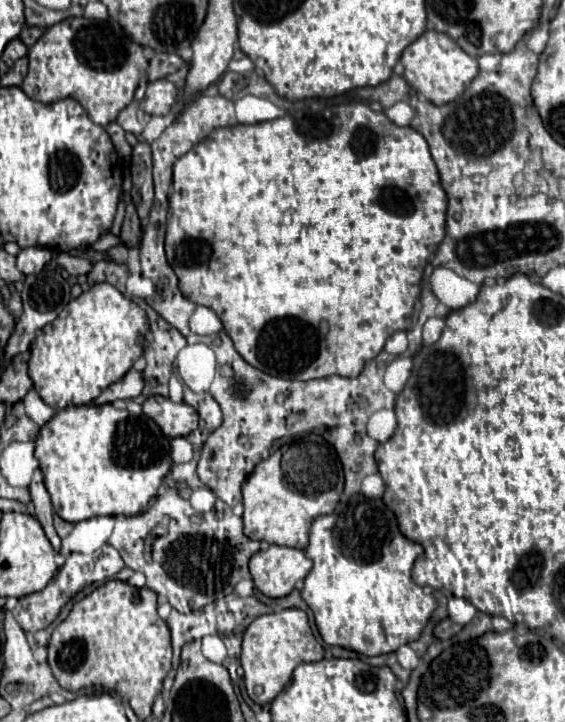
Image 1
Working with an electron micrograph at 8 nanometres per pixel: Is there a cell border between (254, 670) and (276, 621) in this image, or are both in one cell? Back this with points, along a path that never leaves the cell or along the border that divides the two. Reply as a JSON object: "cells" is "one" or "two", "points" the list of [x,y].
{"cells":"one","points":[[268,670],[266,663],[273,632]]}

